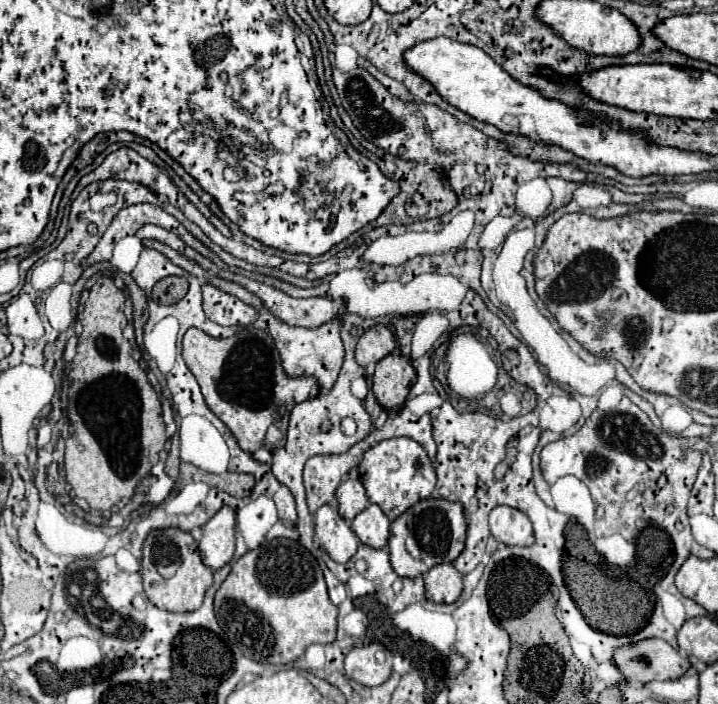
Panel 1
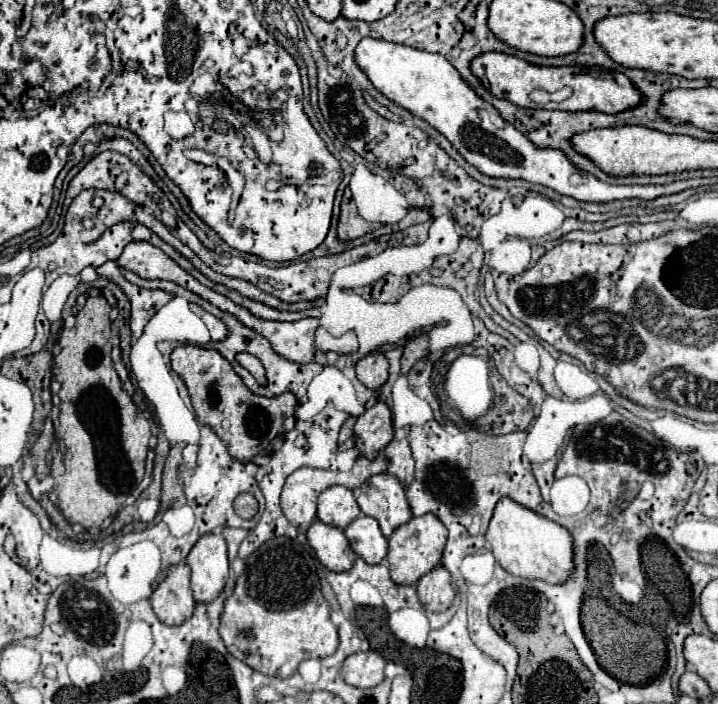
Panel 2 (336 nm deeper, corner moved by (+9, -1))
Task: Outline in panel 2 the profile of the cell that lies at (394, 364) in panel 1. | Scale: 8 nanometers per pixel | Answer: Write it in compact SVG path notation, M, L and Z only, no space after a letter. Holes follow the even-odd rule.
M378 401L374 407L366 409L354 425L356 449L360 455L376 455L380 447L386 447L392 441L392 413L384 401Z

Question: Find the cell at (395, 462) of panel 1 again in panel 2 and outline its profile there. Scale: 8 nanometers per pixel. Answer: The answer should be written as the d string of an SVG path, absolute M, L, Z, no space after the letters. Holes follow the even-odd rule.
M390 473L368 477L358 489L354 489L354 497L362 513L374 517L386 537L390 537L396 527L412 519L406 489L400 479Z

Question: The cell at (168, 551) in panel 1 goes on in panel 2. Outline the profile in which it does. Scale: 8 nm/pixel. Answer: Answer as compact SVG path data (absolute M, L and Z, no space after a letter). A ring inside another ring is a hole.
M182 561L170 565L168 575L156 585L150 597L152 609L166 625L182 625L194 613L194 597L190 589L190 567Z

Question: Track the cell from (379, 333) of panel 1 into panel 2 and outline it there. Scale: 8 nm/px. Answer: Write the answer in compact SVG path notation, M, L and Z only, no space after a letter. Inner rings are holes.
M372 351L356 363L356 377L370 389L380 389L388 377L388 359L382 351Z

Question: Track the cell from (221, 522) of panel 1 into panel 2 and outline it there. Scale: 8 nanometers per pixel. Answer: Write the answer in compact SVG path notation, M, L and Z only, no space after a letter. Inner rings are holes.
M220 533L202 535L188 553L186 563L192 569L194 599L202 603L212 601L228 579L226 539Z

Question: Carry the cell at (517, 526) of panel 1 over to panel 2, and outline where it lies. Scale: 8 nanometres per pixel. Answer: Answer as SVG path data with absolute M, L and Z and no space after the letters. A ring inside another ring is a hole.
M502 497L496 503L494 515L486 531L486 541L490 543L490 549L496 561L512 575L546 579L550 583L558 583L558 581L564 581L566 575L572 571L570 533L558 523L552 523L550 519L544 519L542 515L528 511L526 507L520 507L508 497Z

